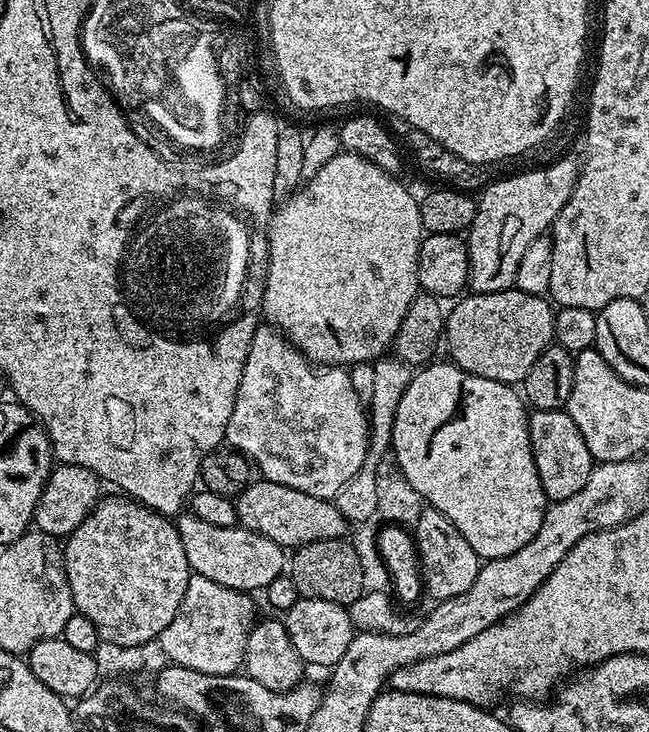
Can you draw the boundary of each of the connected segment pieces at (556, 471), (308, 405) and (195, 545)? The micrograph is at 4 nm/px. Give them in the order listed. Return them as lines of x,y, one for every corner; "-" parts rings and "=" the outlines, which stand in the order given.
558,408
541,412
533,411
528,417
528,429
534,466
542,482
545,501
565,500
571,498
573,494
578,494
578,490
586,486
586,478
590,478
594,461
578,426
574,426
574,418
570,418
567,410
=
257,327
254,334
254,342
250,342
250,354
246,354
246,370
242,370
242,386
238,386
238,398
234,402
234,414
230,414
226,437
227,443
235,451
244,453
259,468
263,479
270,482
278,482
282,486
290,486
294,490
300,490
319,500
335,501
339,492
358,475
363,468
363,463
370,457
370,450
368,450
368,420
364,417
364,408
366,412
365,401
360,400
358,394
354,392
351,378
348,374
336,370
333,371
336,372
333,376
315,376
312,373
314,371
313,365
308,357
299,352
297,348
293,348
291,343
275,327
267,327
=
184,515
175,521
175,526
182,538
182,550
186,550
188,567
195,575
205,576
210,578
210,582
252,594
255,593
255,588
267,589
268,584
285,571
285,549
270,538
261,536
250,528
210,526
202,522
202,518

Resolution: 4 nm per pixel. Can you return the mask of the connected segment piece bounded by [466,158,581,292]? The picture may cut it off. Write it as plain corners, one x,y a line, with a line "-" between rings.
569,158
555,160
545,168
535,168
529,172
520,172
516,176
505,176
491,181
492,185
476,200
474,222
466,233
468,242
468,288
472,292
501,292
513,287
518,274
518,262
522,262
522,254
526,254
530,242
534,238
545,235
551,229
552,223
558,218
562,206
570,198
576,180
580,176
581,165

